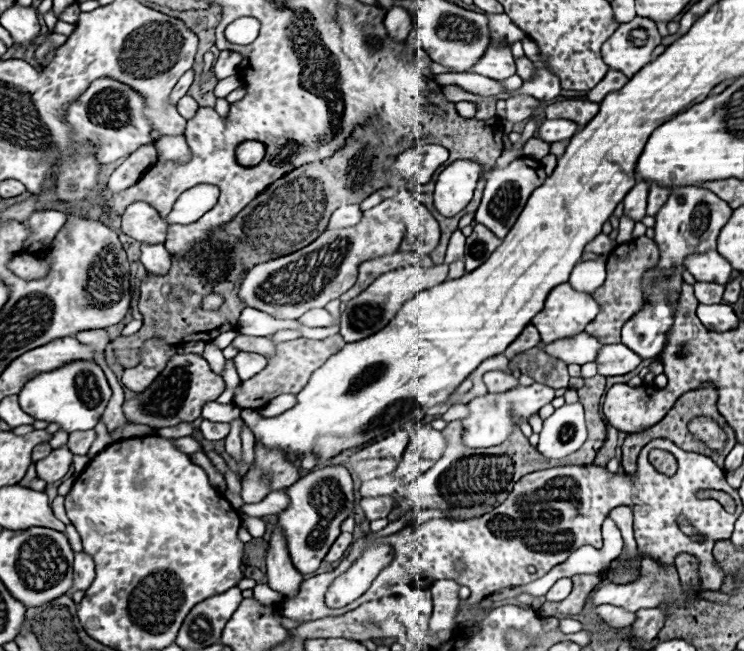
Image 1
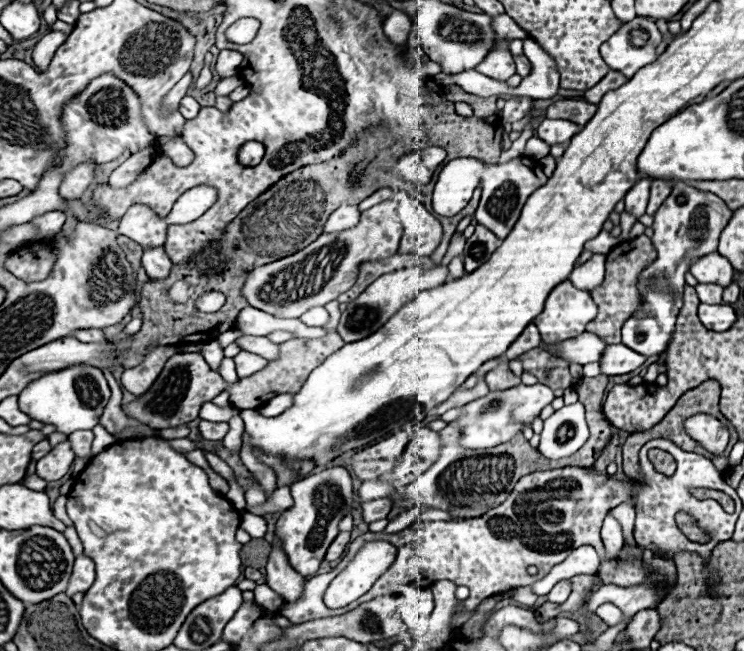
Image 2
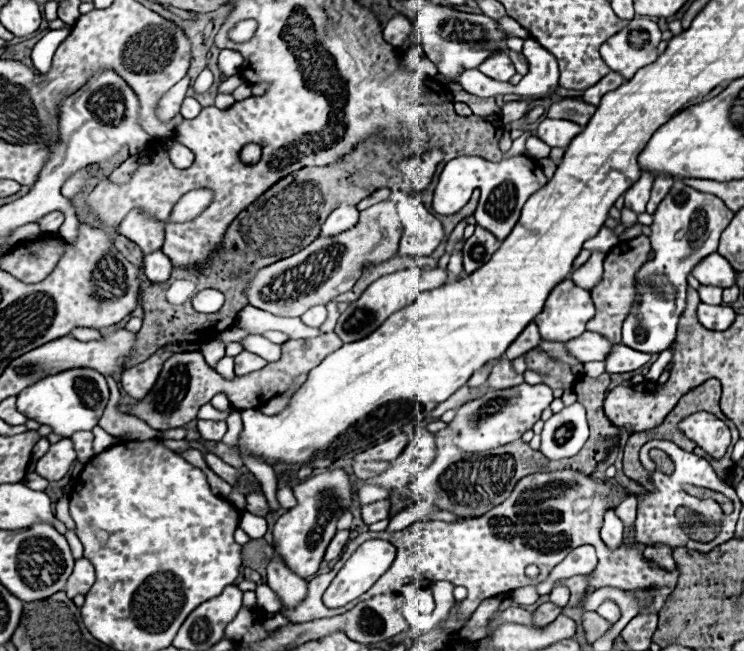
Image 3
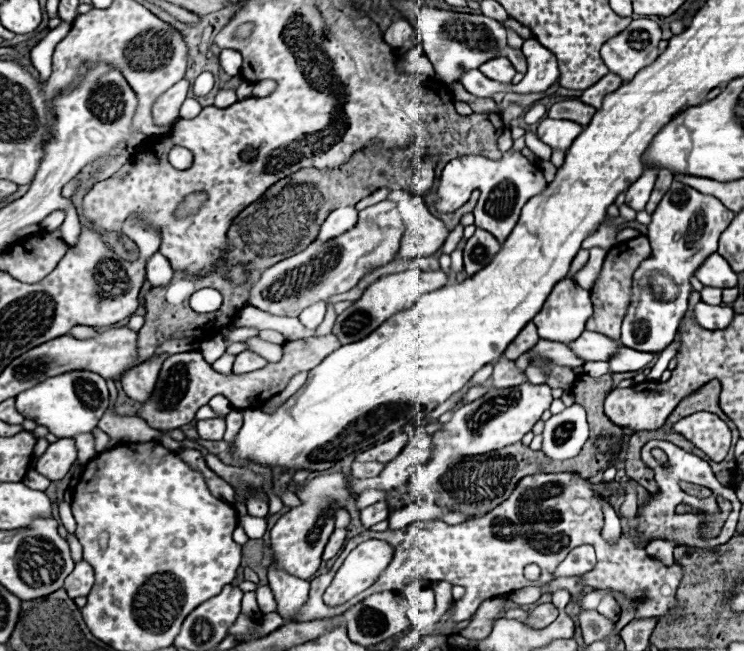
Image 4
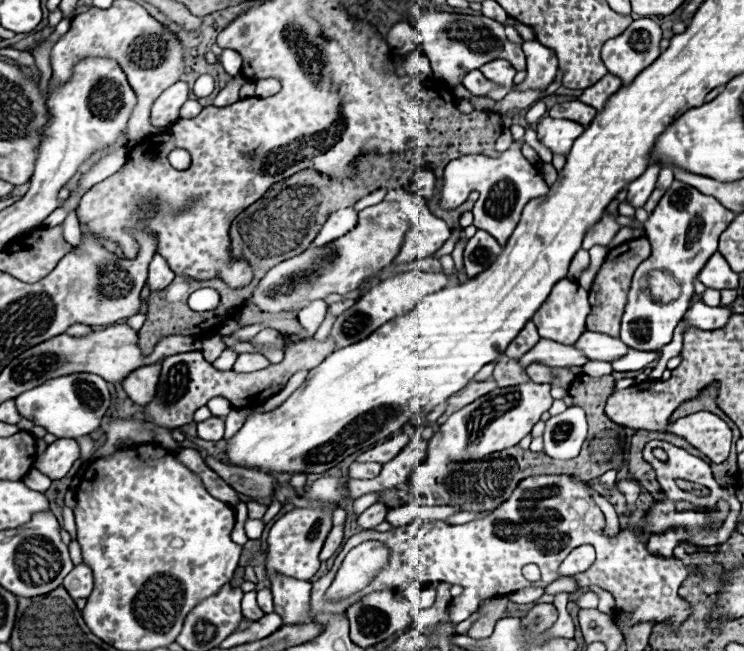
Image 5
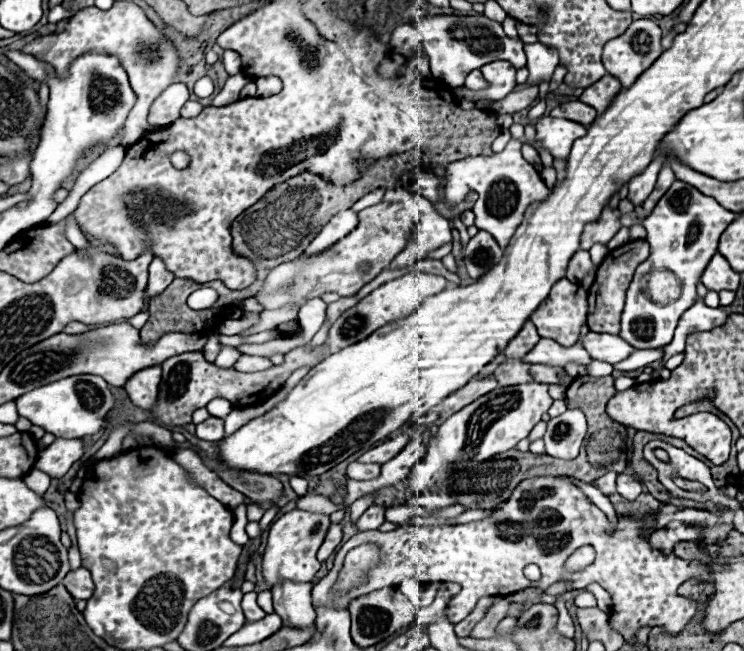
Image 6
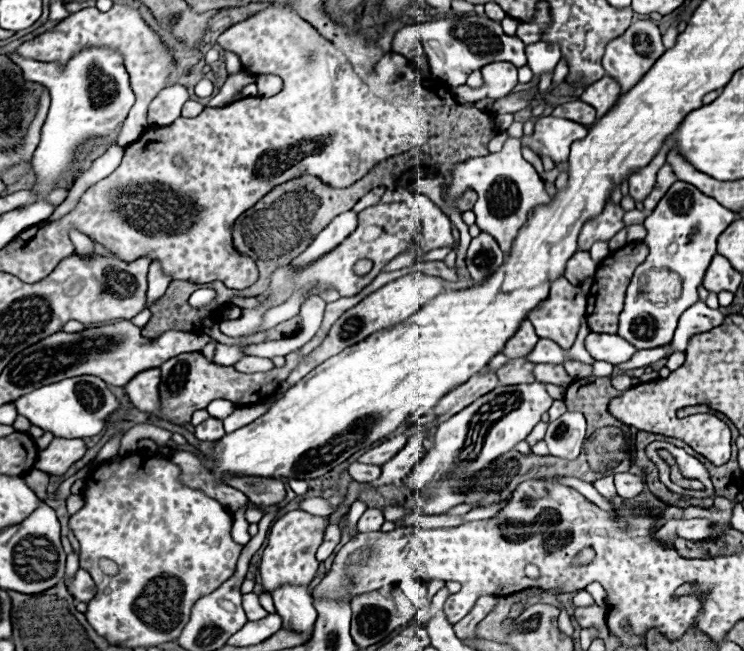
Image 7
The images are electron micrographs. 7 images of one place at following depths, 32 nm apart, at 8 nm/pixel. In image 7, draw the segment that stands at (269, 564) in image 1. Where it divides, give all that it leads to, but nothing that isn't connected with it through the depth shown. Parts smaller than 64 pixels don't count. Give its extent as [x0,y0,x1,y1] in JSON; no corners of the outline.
[272,586,316,634]

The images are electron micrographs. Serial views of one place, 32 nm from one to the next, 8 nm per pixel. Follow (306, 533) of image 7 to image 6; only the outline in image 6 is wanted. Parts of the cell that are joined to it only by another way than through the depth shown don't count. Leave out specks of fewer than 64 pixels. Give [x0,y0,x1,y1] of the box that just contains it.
[262,510,330,588]

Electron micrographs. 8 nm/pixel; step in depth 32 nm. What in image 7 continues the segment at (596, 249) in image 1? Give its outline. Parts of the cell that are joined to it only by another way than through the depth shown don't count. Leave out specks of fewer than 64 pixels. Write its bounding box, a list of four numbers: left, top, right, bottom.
[580,198,624,250]

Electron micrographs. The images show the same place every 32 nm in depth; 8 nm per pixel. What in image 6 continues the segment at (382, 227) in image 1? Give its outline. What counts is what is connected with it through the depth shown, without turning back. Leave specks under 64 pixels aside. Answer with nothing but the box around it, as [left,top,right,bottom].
[256,202,414,310]

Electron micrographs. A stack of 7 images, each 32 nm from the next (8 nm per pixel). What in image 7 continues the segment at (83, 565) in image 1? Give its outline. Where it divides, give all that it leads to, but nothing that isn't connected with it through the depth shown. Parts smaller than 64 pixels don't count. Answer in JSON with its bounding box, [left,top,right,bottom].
[70,570,96,602]

